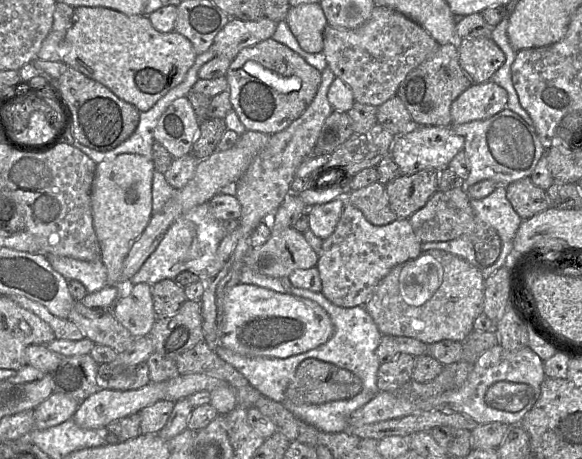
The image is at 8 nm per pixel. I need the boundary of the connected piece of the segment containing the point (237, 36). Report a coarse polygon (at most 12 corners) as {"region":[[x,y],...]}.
{"region":[[230,18],[209,49],[232,60],[271,38],[277,23]]}

